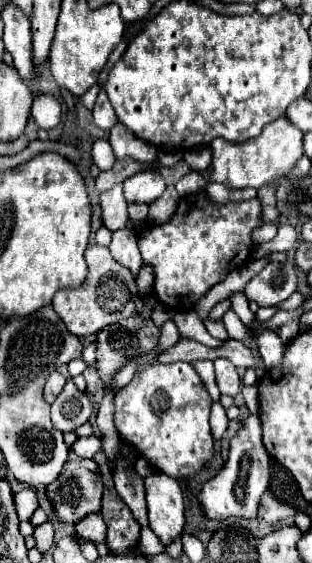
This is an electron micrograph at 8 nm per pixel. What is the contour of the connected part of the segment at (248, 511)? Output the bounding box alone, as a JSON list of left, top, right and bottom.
[197,415,271,523]

